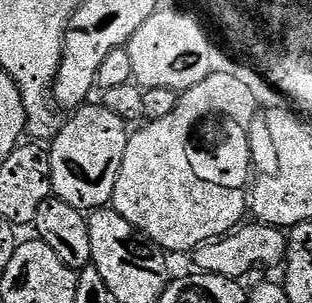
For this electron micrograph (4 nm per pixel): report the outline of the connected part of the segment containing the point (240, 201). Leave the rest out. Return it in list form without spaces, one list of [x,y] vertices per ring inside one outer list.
[[[188,88],[178,95],[175,110],[158,120],[148,121],[138,132],[134,131],[127,142],[127,154],[123,154],[123,166],[119,166],[119,178],[115,178],[115,190],[111,207],[118,212],[131,226],[135,226],[148,239],[165,249],[166,253],[192,253],[200,244],[210,240],[219,240],[229,235],[247,216],[247,192],[244,187],[231,190],[210,186],[210,184],[189,184],[189,168],[185,168],[185,143],[189,137],[189,127],[197,120],[199,110],[197,102],[202,93],[195,88]]]

